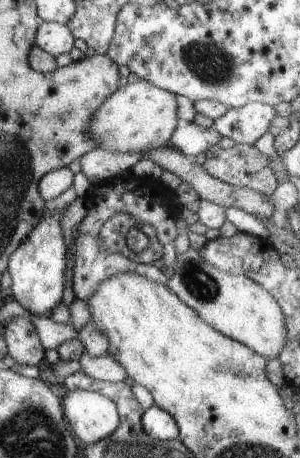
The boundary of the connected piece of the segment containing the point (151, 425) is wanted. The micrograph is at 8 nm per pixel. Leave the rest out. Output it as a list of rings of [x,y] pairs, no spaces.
[[[157,405],[148,408],[141,417],[142,430],[152,440],[168,442],[179,439],[179,429],[175,419]]]

